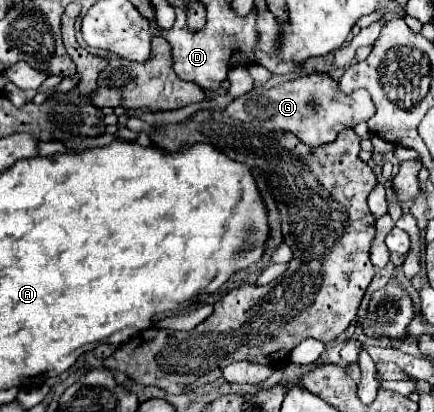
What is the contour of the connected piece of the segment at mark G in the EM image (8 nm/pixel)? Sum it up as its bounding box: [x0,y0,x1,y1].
[226,74,374,146]

